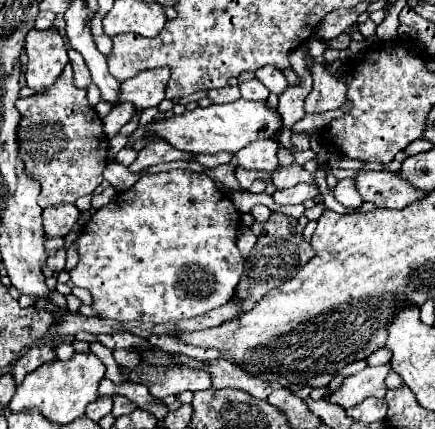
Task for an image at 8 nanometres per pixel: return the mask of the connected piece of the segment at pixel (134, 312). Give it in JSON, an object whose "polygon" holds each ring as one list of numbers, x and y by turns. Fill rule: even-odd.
{"polygon":[[182,168,144,174,130,190,96,210,84,226,78,238,80,260,72,270,72,282,90,290,92,310,104,320,162,324,194,318,226,304,234,296,244,270,244,258,236,246,238,228,240,212,228,194,218,192,208,174]]}

